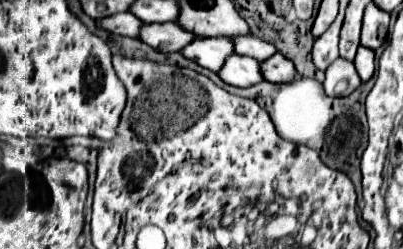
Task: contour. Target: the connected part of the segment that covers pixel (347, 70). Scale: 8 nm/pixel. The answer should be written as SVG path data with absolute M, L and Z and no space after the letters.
M337 58L327 70L325 70L325 80L323 80L323 90L327 96L335 98L335 86L339 82L347 82L347 88L341 92L341 96L351 94L355 88L359 88L359 76L355 74L355 66L349 60Z

